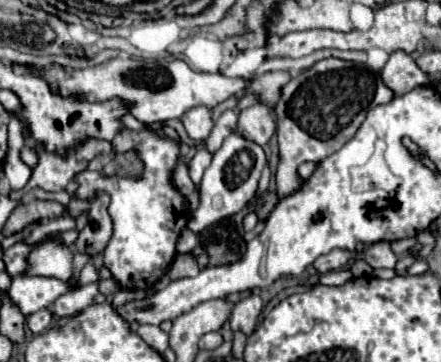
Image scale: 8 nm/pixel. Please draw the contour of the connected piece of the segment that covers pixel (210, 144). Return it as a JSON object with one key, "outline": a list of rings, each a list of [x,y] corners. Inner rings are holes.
{"outline":[[[233,109],[223,111],[221,117],[217,119],[215,129],[211,131],[211,135],[209,135],[209,139],[207,139],[207,149],[209,149],[211,153],[215,153],[215,151],[221,147],[223,139],[225,139],[227,135],[231,135],[235,129],[237,129],[237,113],[235,113]]]}

